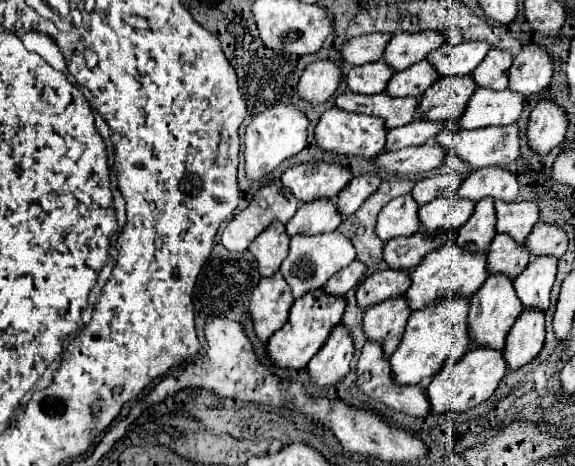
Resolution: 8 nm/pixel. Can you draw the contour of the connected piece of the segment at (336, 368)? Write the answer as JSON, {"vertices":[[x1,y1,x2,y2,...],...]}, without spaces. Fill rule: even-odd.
{"vertices":[[343,323,335,325,325,345,307,365,309,379,313,381,313,385,327,387,343,379,349,373,349,363,353,359,353,353,355,353,355,345,351,333,343,329]]}

